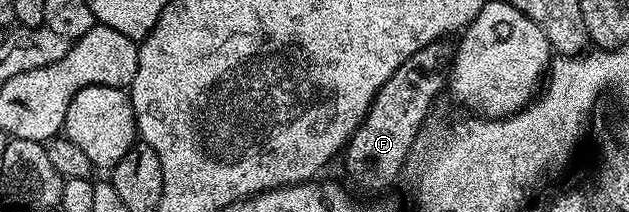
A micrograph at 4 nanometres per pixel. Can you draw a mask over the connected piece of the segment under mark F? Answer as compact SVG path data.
M442 39L431 43L423 47L423 51L415 51L415 55L411 55L411 59L407 59L407 63L403 63L403 67L399 67L399 71L395 71L387 83L383 83L361 126L355 130L343 150L345 173L350 181L348 184L354 190L357 188L361 193L373 193L376 189L387 188L396 177L398 180L402 176L409 152L426 124L425 116L441 89L443 93L446 88L454 52L452 40Z

